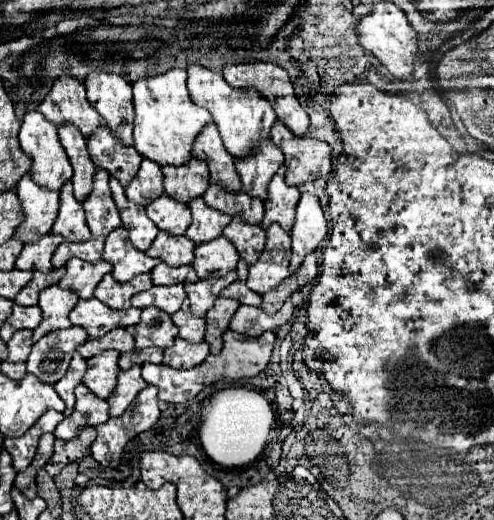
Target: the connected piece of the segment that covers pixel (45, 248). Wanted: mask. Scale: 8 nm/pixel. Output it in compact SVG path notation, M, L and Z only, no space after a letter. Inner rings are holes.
M46 234L36 242L24 244L18 260L16 260L16 268L20 270L42 270L42 272L50 272L52 270L52 254L58 248L58 244L64 238L58 234Z

